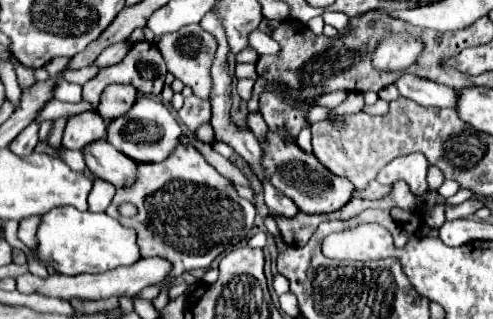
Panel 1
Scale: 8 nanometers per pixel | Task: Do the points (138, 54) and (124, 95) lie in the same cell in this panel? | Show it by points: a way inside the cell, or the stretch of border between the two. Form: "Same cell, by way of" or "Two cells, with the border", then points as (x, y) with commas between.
Two cells, with the border (98, 111), (98, 106), (100, 105), (101, 97), (104, 93), (104, 90), (108, 86), (111, 86), (112, 84), (132, 85), (139, 92), (139, 95)

